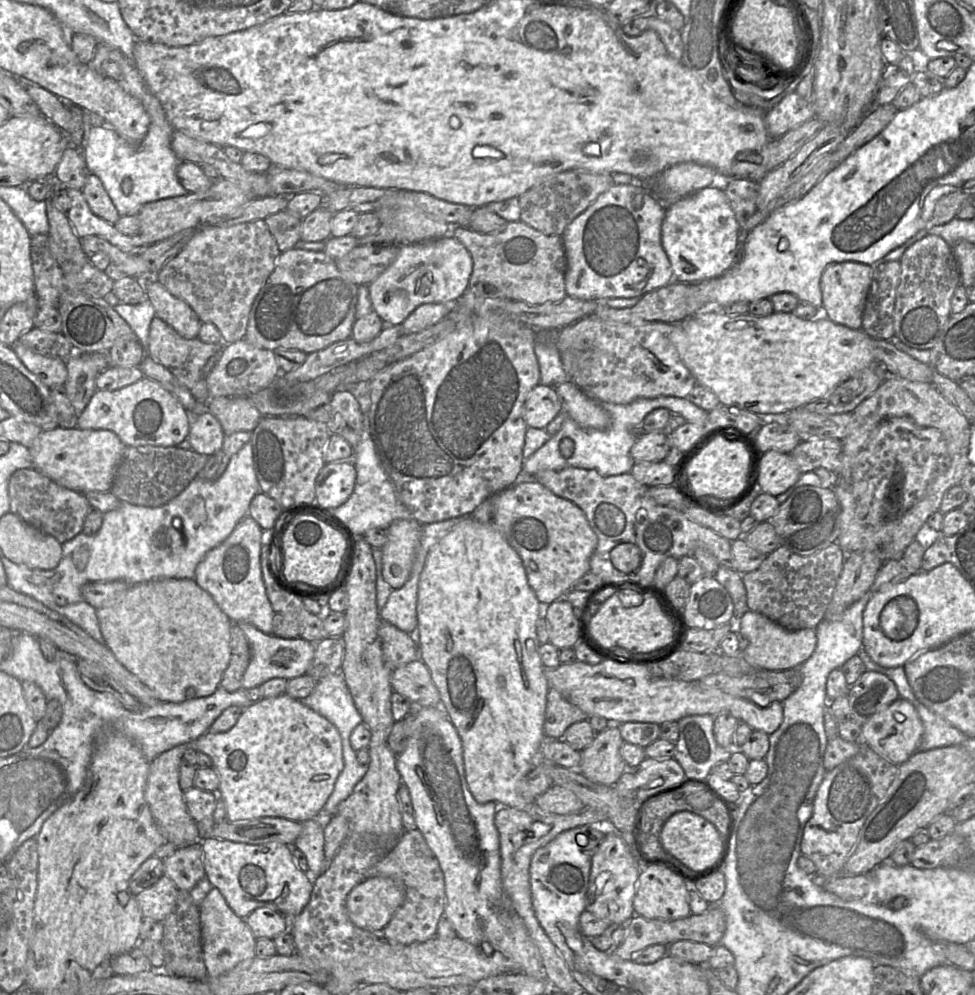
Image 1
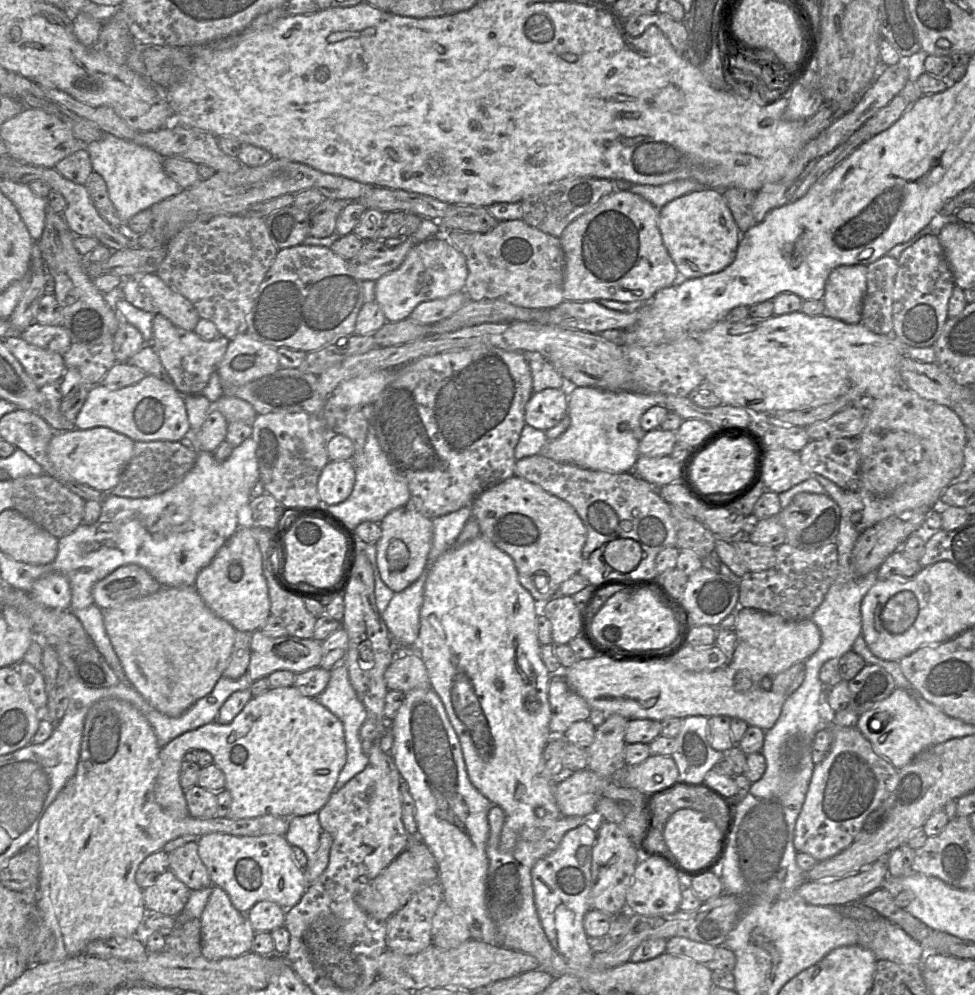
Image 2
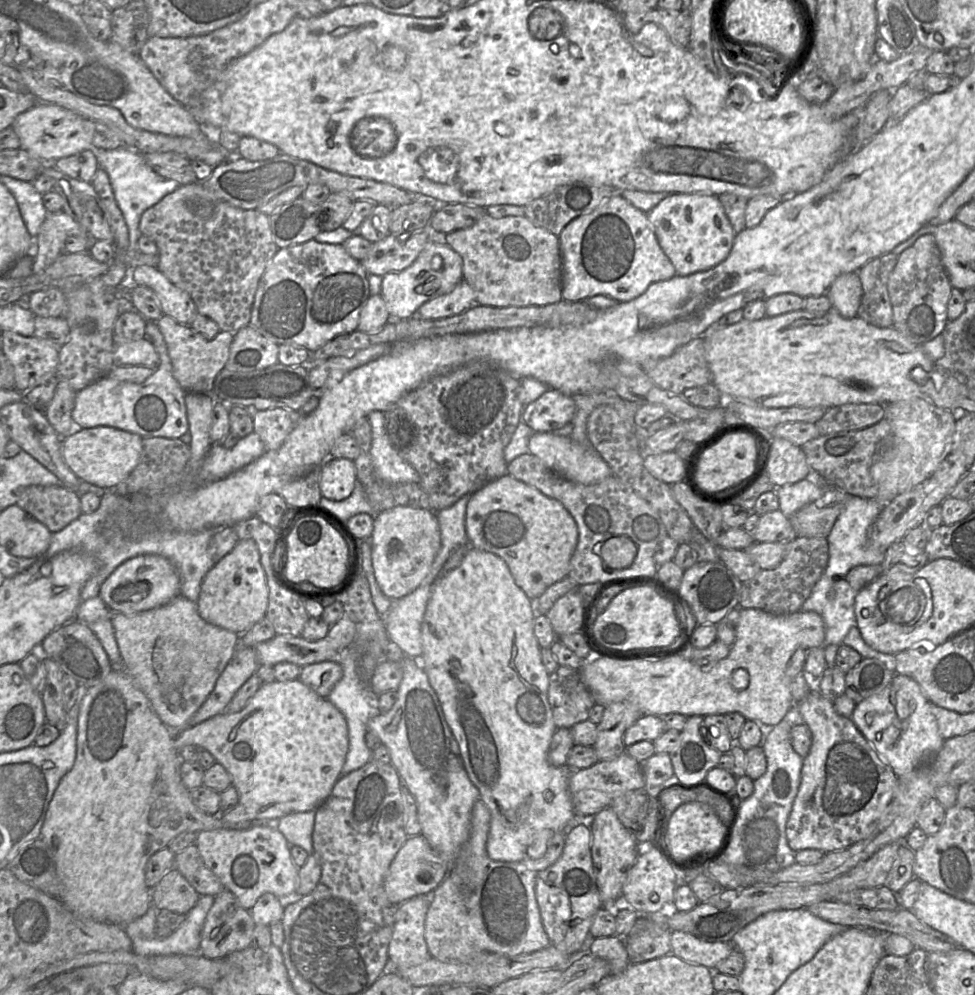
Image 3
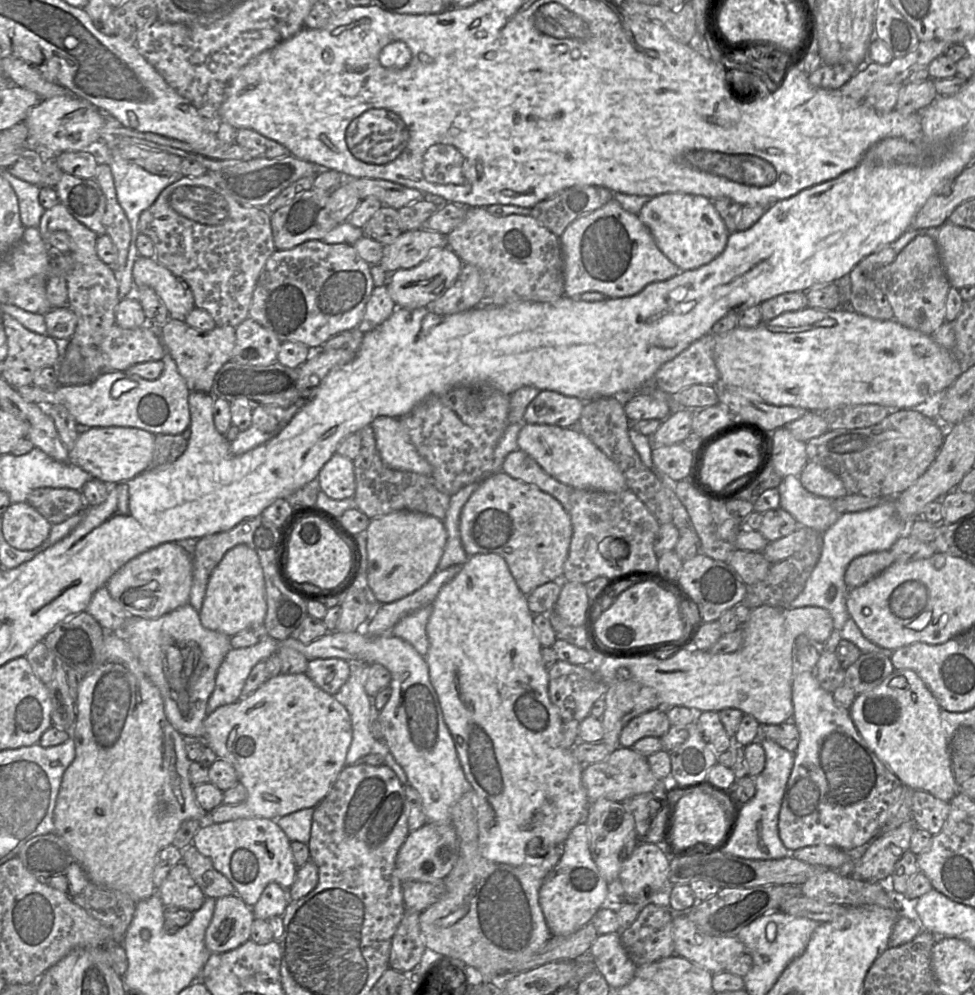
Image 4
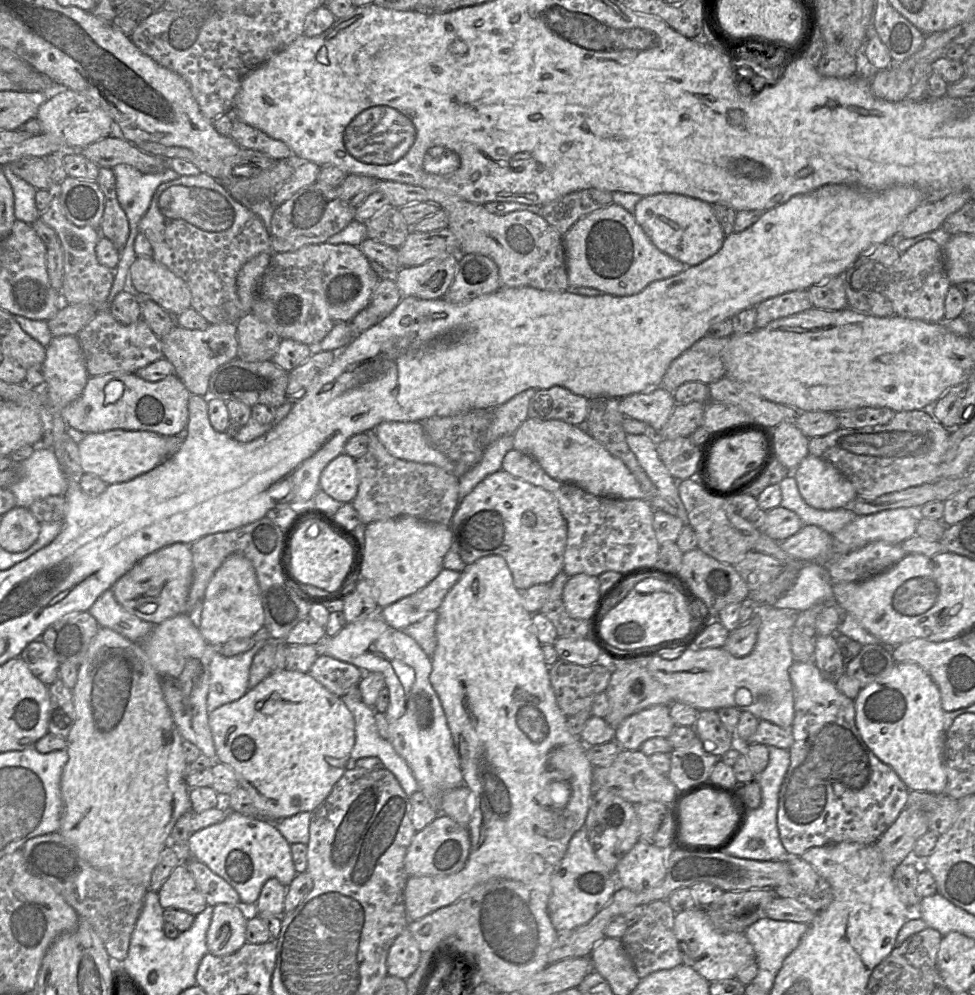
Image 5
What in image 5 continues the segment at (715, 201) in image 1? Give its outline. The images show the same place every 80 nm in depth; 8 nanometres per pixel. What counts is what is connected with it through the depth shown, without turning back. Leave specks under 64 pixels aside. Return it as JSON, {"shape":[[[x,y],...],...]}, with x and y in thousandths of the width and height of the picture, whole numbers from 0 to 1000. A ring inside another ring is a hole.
{"shape":[[[675,194],[661,197],[651,206],[649,216],[677,252],[705,268],[713,267],[735,254],[745,238],[729,205],[699,195]]]}

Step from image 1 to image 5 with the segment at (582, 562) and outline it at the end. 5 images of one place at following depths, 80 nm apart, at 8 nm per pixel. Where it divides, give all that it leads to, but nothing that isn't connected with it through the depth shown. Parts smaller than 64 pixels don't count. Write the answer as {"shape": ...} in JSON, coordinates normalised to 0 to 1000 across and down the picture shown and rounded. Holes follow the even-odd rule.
{"shape":[[[512,472],[498,479],[473,502],[462,530],[466,537],[463,552],[472,558],[478,568],[496,559],[512,558],[519,563],[527,588],[532,594],[538,594],[547,588],[564,587],[577,574],[582,526],[570,501],[557,490],[529,480],[517,472]]]}

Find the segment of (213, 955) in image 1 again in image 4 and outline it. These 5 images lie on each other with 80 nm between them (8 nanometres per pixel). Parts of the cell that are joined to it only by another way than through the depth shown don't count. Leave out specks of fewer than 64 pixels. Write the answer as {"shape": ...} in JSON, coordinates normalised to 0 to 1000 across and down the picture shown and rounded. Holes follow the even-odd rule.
{"shape":[[[243,898],[222,904],[218,922],[210,938],[210,950],[213,956],[229,958],[250,949],[256,944],[261,924],[258,914]]]}

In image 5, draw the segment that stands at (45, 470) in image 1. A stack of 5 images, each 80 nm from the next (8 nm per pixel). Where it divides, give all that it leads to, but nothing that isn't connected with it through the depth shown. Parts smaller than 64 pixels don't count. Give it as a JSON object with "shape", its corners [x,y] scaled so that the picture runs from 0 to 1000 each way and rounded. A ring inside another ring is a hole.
{"shape":[[[117,431],[89,435],[80,445],[83,470],[86,475],[102,479],[110,487],[126,485],[149,476],[170,459],[170,440],[157,433]]]}

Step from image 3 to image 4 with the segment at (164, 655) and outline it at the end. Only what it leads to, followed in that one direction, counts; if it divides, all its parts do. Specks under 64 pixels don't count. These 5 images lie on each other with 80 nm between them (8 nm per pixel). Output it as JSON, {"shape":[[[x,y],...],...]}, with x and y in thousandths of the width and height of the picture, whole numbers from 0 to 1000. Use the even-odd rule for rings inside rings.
{"shape":[[[194,606],[160,622],[132,620],[123,637],[151,681],[163,692],[172,725],[188,740],[207,741],[212,707],[223,674],[238,652],[237,640],[210,631],[204,615]]]}

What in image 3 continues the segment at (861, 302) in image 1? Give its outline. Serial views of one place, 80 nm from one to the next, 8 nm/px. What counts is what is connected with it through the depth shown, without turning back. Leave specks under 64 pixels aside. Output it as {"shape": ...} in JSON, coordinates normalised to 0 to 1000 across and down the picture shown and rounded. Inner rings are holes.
{"shape":[[[879,272],[859,277],[846,295],[851,299],[854,312],[863,318],[866,320],[880,318],[885,289]]]}

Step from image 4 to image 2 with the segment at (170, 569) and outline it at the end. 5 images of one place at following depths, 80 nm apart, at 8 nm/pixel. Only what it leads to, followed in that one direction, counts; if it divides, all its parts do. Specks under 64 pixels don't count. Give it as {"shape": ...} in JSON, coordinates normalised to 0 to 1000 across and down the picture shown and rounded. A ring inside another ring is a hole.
{"shape":[[[130,567],[99,585],[94,591],[94,600],[98,609],[112,613],[129,604],[155,598],[165,591],[150,572]]]}

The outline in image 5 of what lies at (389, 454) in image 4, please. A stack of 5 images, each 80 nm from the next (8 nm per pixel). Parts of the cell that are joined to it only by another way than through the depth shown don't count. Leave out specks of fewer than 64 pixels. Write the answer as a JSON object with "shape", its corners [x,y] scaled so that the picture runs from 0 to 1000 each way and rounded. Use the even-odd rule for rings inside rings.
{"shape":[[[393,424],[384,435],[402,458],[443,466],[465,476],[464,465],[440,444],[431,424]]]}

